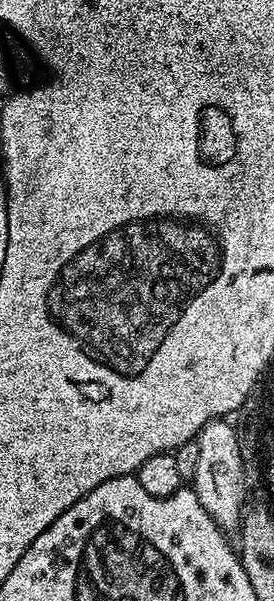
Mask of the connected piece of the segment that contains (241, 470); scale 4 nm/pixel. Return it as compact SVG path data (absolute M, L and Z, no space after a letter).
M212 419L203 426L197 435L200 449L196 475L192 480L196 496L202 501L205 508L225 532L235 532L242 520L244 512L244 499L246 497L246 469L242 439L237 428L228 423L226 419Z

